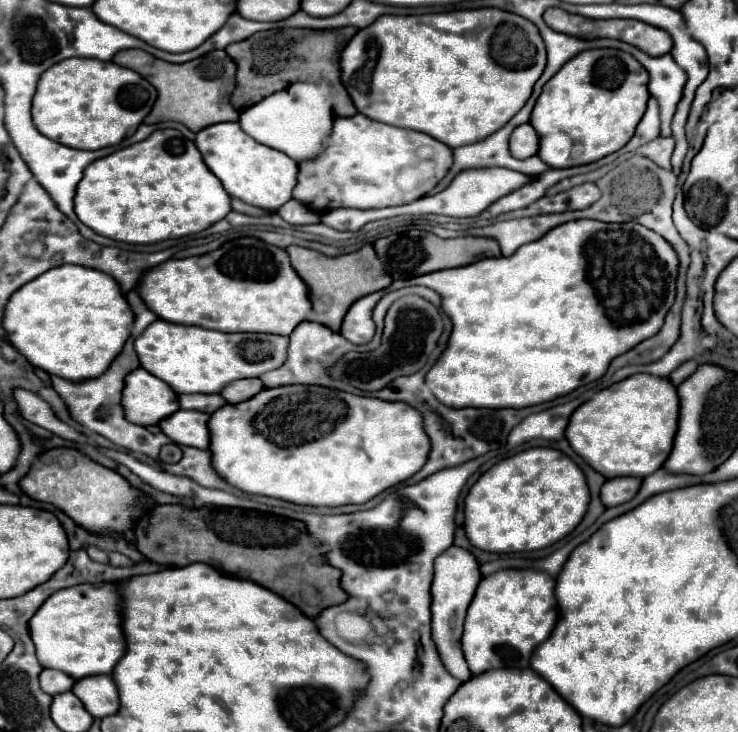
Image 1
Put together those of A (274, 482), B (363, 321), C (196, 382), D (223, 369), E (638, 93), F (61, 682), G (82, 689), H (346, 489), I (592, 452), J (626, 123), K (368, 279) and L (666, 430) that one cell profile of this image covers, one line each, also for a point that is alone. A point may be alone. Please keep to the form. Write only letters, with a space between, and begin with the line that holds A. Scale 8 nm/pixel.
A H
B
C D
E J
F
G
I L
K

